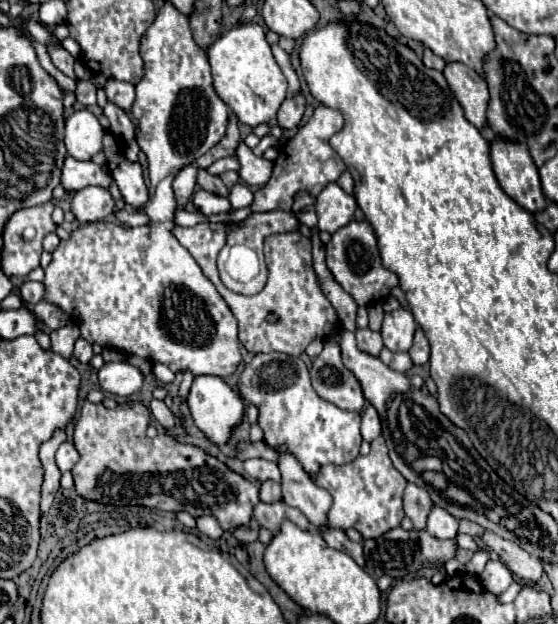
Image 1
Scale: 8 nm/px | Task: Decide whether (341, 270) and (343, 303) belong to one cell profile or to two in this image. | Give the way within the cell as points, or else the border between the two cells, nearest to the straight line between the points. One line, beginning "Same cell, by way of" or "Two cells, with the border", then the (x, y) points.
Two cells, with the border (325, 245), (325, 261), (328, 270), (330, 270), (334, 280), (352, 296), (359, 307)

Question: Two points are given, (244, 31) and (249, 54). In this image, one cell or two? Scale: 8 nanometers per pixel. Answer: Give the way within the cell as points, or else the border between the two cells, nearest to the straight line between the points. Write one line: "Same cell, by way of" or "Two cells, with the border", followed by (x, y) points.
Same cell, by way of (244, 43)

